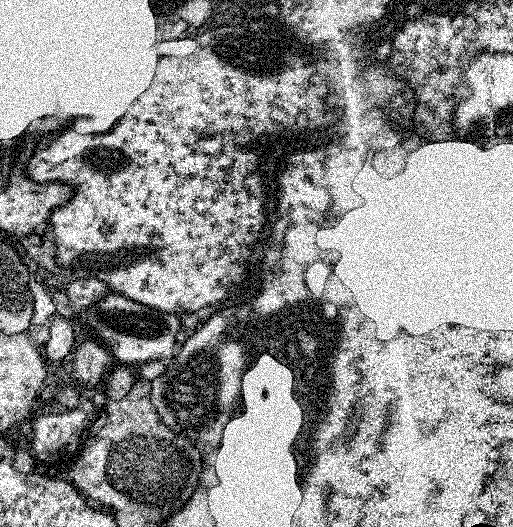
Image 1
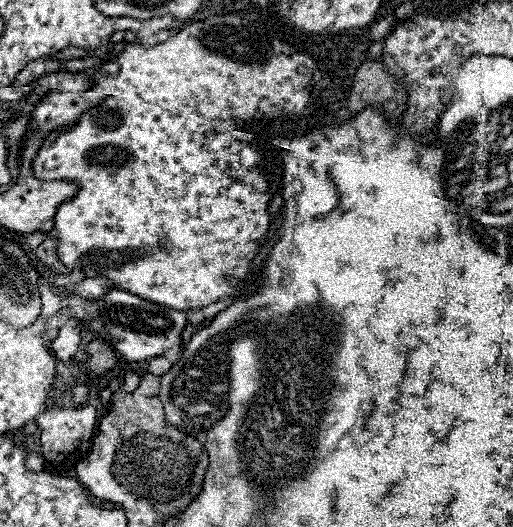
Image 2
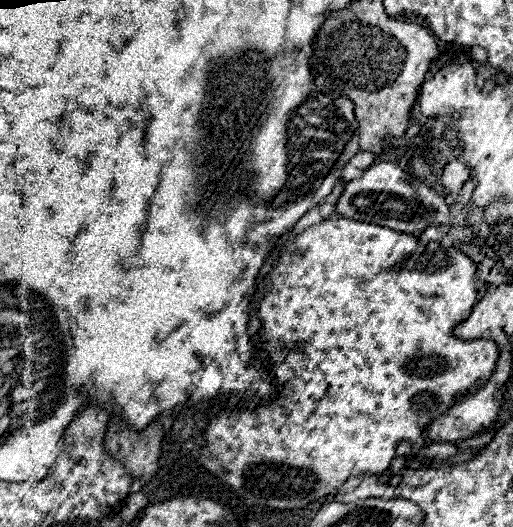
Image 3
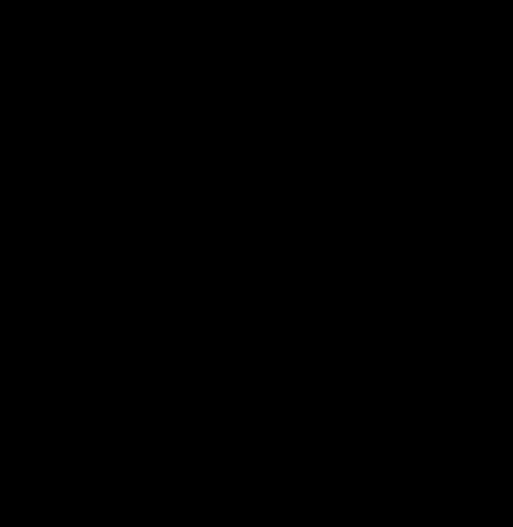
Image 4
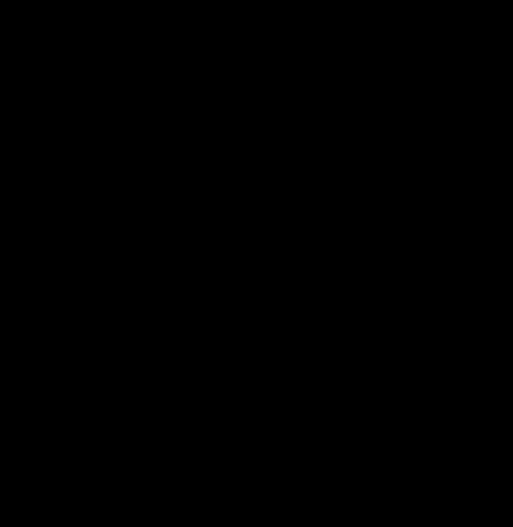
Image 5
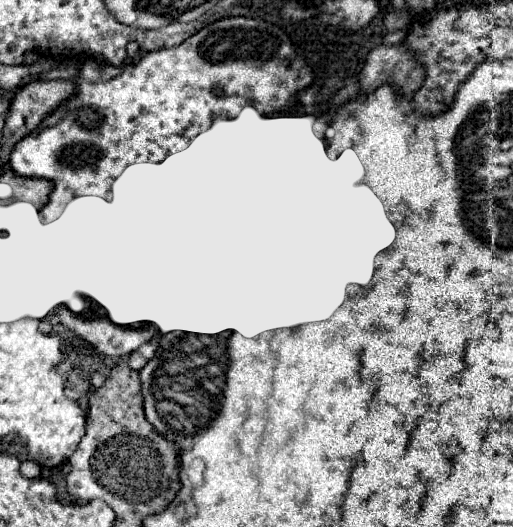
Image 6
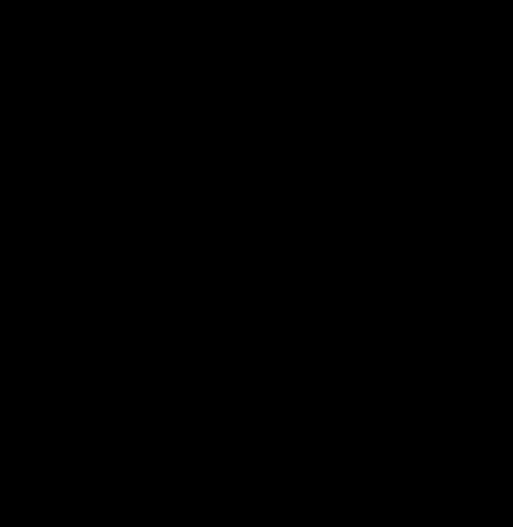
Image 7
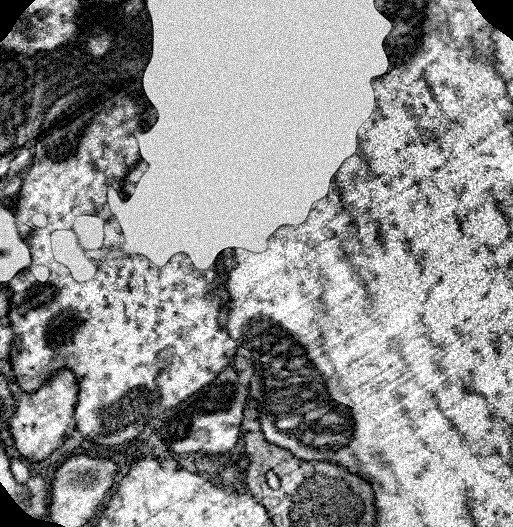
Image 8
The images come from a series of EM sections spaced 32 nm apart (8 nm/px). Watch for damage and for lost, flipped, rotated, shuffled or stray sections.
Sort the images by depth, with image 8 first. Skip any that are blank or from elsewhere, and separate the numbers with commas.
8, 6, 3, 2, 1

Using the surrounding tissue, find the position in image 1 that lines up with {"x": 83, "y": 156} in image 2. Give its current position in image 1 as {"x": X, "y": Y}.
{"x": 74, "y": 159}

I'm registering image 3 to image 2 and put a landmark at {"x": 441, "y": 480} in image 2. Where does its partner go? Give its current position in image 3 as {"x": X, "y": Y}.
{"x": 71, "y": 59}

